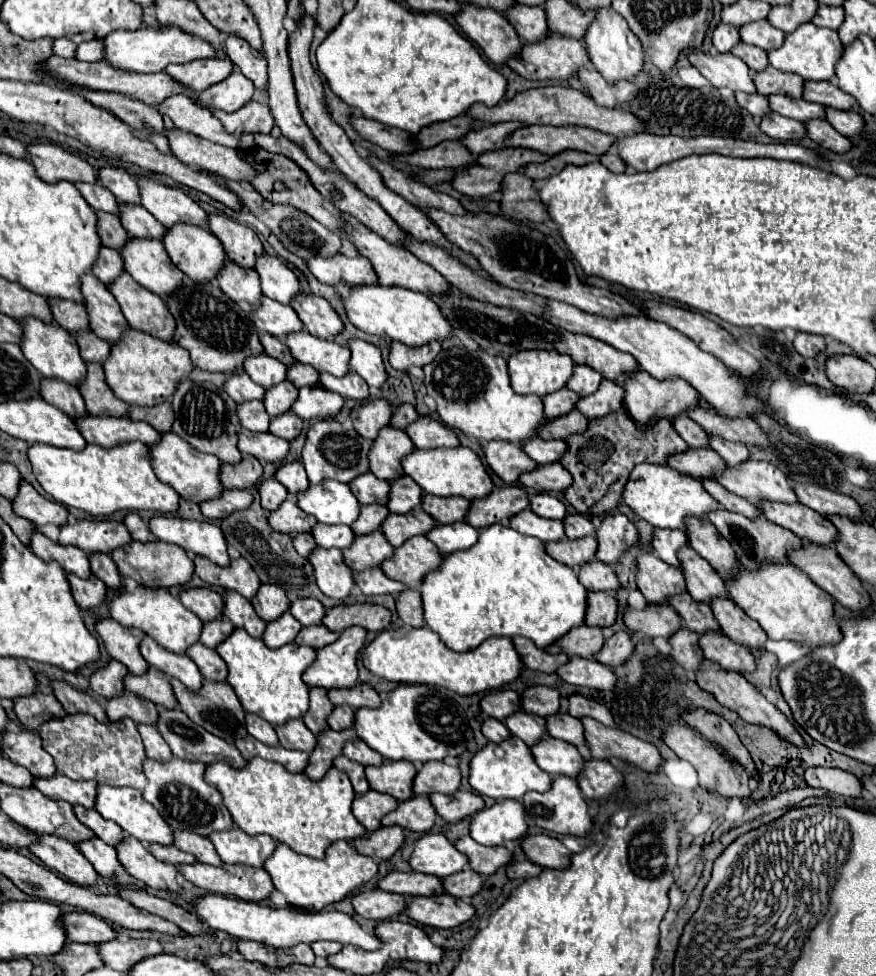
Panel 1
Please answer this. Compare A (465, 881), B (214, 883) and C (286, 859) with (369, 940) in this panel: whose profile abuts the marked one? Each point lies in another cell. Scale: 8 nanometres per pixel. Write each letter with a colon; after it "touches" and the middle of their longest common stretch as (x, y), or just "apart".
A: apart
B: touches (236, 897)
C: touches (305, 910)

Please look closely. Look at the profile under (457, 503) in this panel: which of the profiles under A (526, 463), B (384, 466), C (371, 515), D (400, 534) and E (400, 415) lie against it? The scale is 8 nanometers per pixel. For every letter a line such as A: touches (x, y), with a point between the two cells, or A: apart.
A: apart
B: apart
C: apart
D: touches (428, 513)
E: apart

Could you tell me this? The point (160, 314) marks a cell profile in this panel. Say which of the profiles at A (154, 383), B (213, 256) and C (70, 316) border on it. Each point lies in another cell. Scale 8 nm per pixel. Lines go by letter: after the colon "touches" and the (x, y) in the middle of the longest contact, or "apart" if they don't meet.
A: touches (150, 334)
B: apart
C: apart

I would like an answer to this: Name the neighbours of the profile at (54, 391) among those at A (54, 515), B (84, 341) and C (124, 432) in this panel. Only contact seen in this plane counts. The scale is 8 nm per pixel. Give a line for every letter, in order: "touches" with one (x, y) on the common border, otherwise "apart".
A: apart
B: apart
C: touches (79, 416)

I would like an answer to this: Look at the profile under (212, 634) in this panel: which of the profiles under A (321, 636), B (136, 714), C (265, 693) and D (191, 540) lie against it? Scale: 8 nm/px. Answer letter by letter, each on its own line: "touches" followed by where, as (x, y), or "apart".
A: apart
B: apart
C: touches (225, 637)
D: apart

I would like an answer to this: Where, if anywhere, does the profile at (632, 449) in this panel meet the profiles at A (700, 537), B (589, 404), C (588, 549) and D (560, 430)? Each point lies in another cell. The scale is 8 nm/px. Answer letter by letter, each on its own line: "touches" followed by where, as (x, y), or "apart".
A: apart
B: touches (606, 414)
C: apart
D: touches (577, 432)

